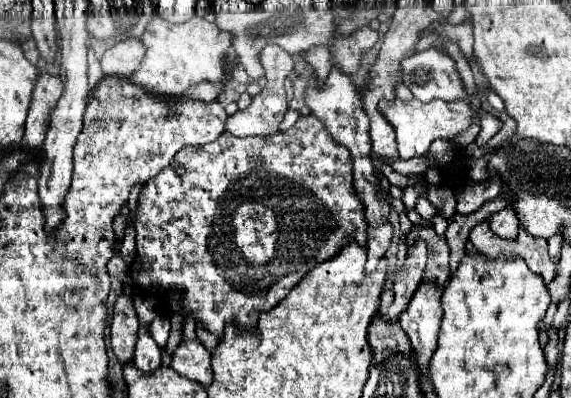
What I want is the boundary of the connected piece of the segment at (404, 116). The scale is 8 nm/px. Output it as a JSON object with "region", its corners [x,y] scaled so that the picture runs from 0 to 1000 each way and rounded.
{"region":[[[722,249],[722,254],[669,254],[665,259],[665,279],[673,284],[673,294],[680,299],[680,309],[694,324],[694,339],[697,339],[697,389],[701,399],[722,399],[722,394],[746,394],[753,359],[760,349],[795,349],[802,334],[816,329],[823,319],[823,309],[830,304],[830,294],[841,299],[841,334],[834,339],[834,359],[837,364],[848,364],[862,339],[872,334],[872,324],[879,319],[879,304],[855,284],[855,279],[834,279],[827,269],[823,254],[774,254],[774,249],[760,249],[753,259],[739,259],[732,249]]]}

